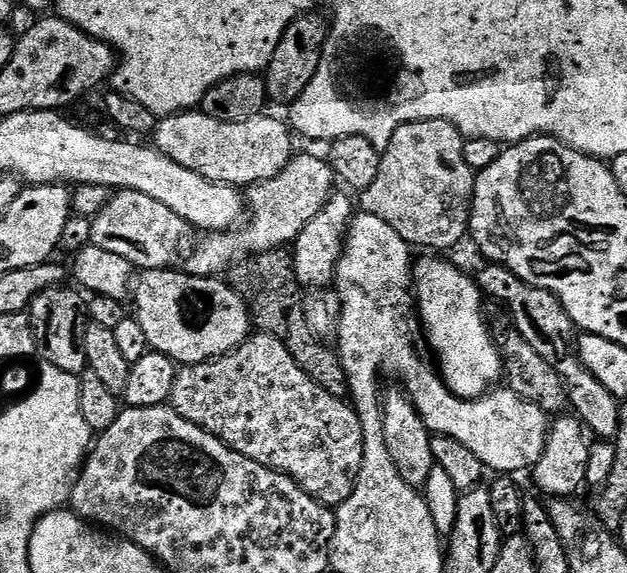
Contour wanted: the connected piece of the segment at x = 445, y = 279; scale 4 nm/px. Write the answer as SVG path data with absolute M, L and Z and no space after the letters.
M432 257L436 259L424 259L415 264L414 267L414 303L418 308L418 319L421 319L424 322L424 331L428 334L428 343L432 346L432 351L436 354L435 362L438 364L438 374L441 379L443 379L444 383L448 386L448 388L453 391L456 396L460 399L477 399L479 395L488 394L490 388L493 385L499 384L496 382L501 382L502 379L502 351L498 346L496 347L496 343L492 340L492 335L488 332L488 327L484 324L484 311L480 308L480 299L482 300L482 292L478 286L477 280L475 278L472 279L468 275L463 275L462 272L459 271L458 268L455 267L452 263L447 263L447 258L444 257Z

